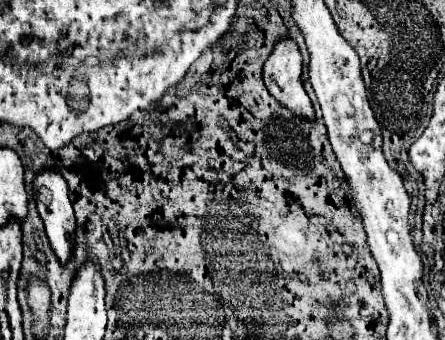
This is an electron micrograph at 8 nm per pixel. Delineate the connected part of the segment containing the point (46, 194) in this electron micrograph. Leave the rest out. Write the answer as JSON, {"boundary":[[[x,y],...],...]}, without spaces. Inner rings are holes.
{"boundary":[[[46,170],[34,178],[36,204],[40,218],[44,220],[48,240],[60,264],[70,262],[76,238],[76,218],[68,200],[68,186],[58,172]]]}

